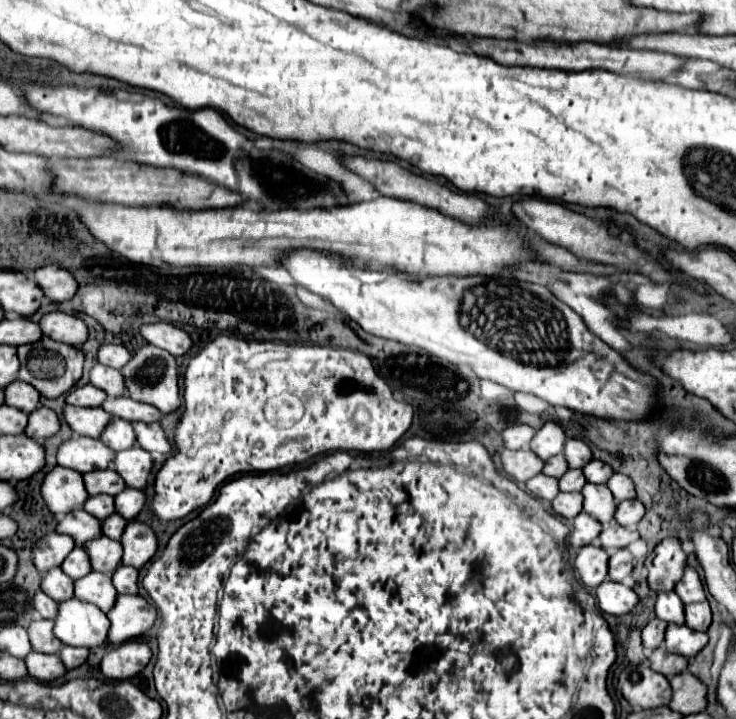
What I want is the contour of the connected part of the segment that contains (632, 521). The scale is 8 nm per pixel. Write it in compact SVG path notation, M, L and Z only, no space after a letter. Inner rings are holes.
M628 499L628 501L622 501L618 503L616 507L616 521L624 527L628 525L636 525L642 517L644 517L644 505L638 501L638 499Z

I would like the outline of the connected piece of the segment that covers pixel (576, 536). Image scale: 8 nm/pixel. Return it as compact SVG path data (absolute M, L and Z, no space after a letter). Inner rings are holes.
M582 511L582 513L580 513L578 517L574 517L574 521L572 521L570 545L576 547L576 549L580 549L580 547L584 547L584 545L590 545L590 543L594 543L594 541L598 539L600 531L602 531L602 523L598 523L594 517L590 517L590 515L586 515L586 513Z

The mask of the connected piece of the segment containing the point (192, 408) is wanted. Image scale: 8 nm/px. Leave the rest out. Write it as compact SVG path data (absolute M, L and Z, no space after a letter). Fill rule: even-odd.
M218 335L214 341L210 341L188 365L186 375L184 375L184 403L186 403L186 411L176 427L176 447L178 453L172 455L162 469L156 475L154 481L154 501L152 501L152 511L162 519L162 521L174 521L174 519L182 519L188 513L192 513L194 509L200 509L204 505L210 503L210 499L214 497L214 491L230 477L234 475L244 475L244 473L270 473L288 465L296 465L296 463L304 463L316 455L322 455L326 451L388 451L392 445L396 445L396 441L406 433L406 429L412 423L412 407L404 401L396 401L392 397L390 387L376 375L370 359L360 353L360 351L352 351L352 349L338 349L338 347L320 347L320 345L284 345L284 343L274 343L274 341L254 341L254 339L244 339L244 337L234 337L234 335ZM358 405L366 405L370 411L370 423L364 427L354 427L352 423L352 413Z

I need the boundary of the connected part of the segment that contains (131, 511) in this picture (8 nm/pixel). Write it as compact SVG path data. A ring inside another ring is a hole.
M126 487L122 493L114 497L114 501L116 501L116 513L120 513L126 521L134 521L146 503L146 495L138 489Z

